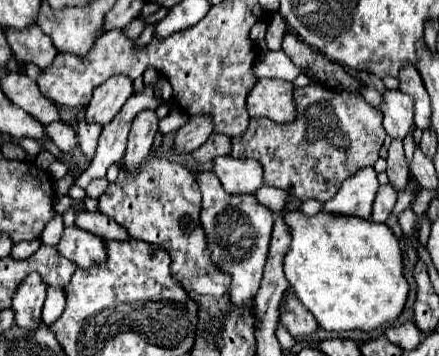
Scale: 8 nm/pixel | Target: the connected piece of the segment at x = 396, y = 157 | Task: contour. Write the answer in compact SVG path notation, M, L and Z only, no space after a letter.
M401 140L391 142L385 172L389 176L389 182L397 188L397 192L401 192L405 188L405 182L407 182L407 162L403 156L403 142Z

